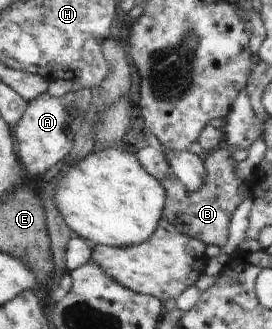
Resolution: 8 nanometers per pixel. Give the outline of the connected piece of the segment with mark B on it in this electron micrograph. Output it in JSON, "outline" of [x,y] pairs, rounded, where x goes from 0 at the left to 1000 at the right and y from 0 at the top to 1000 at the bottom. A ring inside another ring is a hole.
{"outline":[[[761,383],[735,410],[728,435],[750,453],[754,514],[761,514],[761,544],[754,562],[702,587],[680,556],[651,532],[592,544],[592,562],[614,581],[614,617],[599,660],[629,672],[643,690],[658,690],[680,714],[746,733],[754,745],[798,745],[805,754],[835,745],[842,726],[842,678],[864,647],[864,635],[908,602],[893,593],[893,556],[904,553],[868,523],[857,495],[871,492],[853,480],[853,459],[827,432],[827,404],[813,389]]]}

